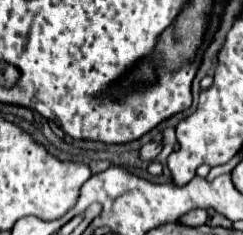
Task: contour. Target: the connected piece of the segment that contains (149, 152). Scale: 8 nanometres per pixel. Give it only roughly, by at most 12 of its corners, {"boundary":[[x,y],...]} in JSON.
{"boundary":[[156,141],[140,149],[140,159],[150,163],[160,153]]}

